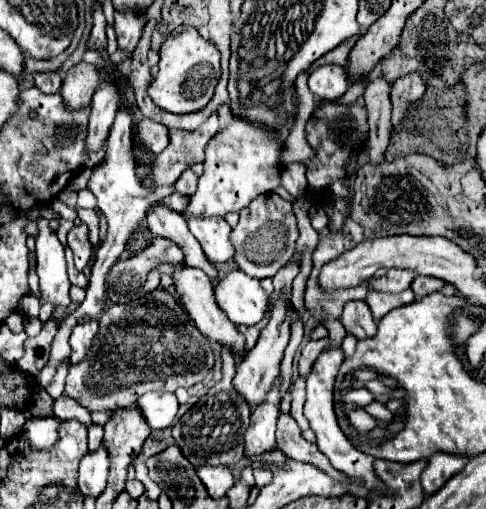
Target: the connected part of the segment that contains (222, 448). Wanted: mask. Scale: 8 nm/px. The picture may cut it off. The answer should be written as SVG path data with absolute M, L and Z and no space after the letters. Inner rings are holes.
M222 348L222 380L208 390L206 396L202 396L172 428L172 436L176 440L176 446L182 450L182 454L188 458L192 466L202 464L238 464L244 458L244 434L250 424L250 406L244 396L240 396L234 386L232 378L236 374L236 362L228 354L228 350Z

